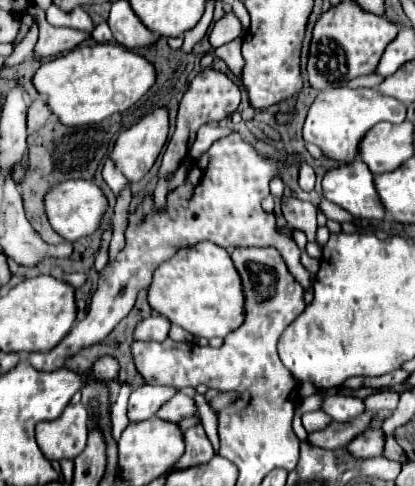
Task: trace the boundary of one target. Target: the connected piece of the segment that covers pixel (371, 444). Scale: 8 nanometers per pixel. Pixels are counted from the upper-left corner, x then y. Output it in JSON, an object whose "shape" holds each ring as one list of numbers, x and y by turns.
{"shape":[[364,430,360,436,356,436,350,444,346,444,346,452,354,458,354,460,366,460,366,458,374,458,380,456,384,448,384,434,382,430]]}

